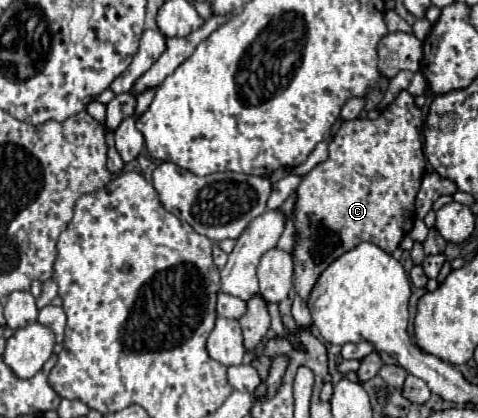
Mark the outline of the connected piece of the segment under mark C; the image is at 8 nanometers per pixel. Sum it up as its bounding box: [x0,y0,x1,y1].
[292,90,426,304]

